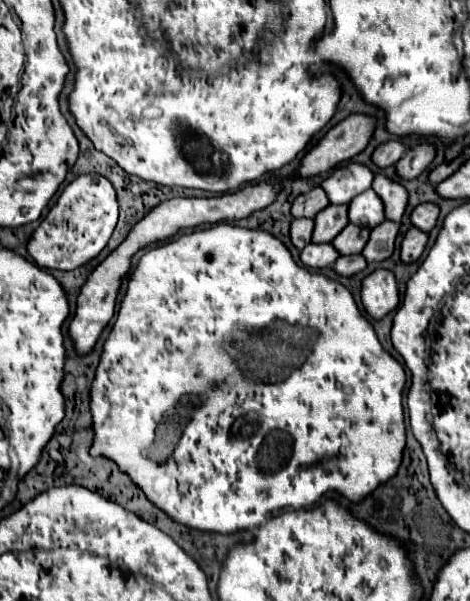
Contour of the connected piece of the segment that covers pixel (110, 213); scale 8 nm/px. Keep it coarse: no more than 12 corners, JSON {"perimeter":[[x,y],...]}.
{"perimeter":[[81,175],[27,243],[49,271],[95,259],[117,225],[117,197]]}

